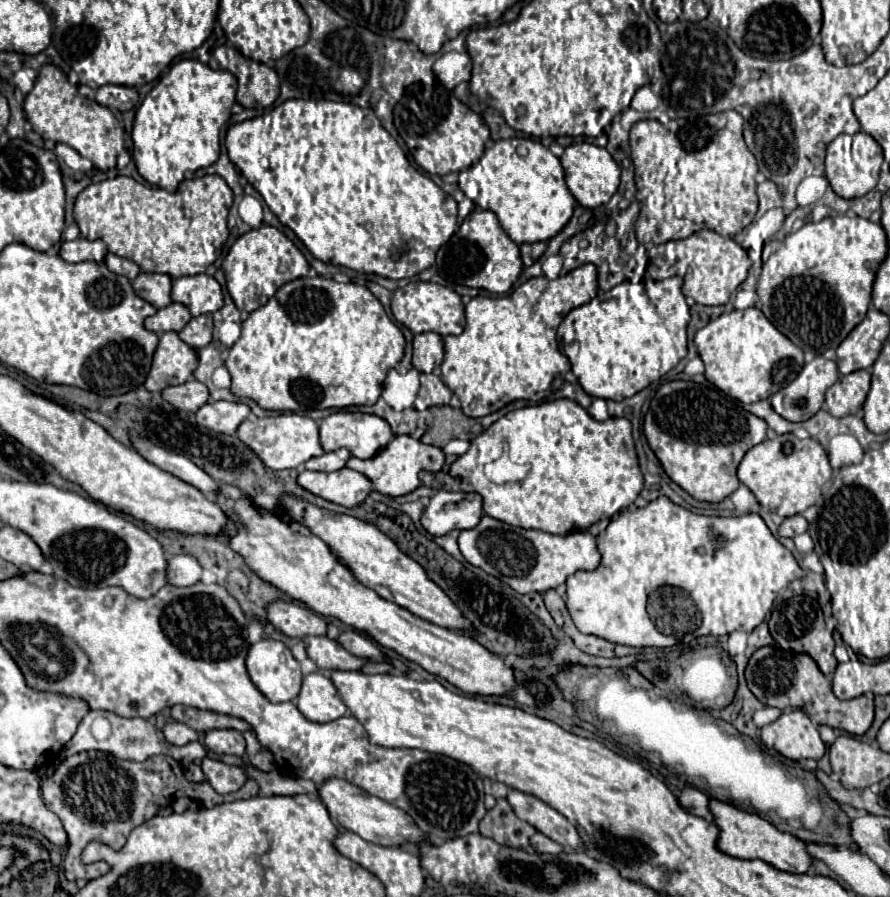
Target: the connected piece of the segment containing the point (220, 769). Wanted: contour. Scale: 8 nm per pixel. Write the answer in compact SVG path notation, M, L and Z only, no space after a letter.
M204 758L202 760L202 770L204 770L204 776L206 780L210 782L210 786L218 792L218 794L230 794L230 792L236 792L240 790L248 776L244 772L244 768L240 766L230 766L230 764L224 764L220 760L212 760L212 758Z

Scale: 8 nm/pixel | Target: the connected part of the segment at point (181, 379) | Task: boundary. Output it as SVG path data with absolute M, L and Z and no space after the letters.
M164 332L154 352L152 368L144 386L150 392L162 392L166 386L184 384L192 376L196 366L196 350L182 342L176 332Z

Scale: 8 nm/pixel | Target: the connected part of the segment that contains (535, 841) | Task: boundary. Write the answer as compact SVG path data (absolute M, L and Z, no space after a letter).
M536 832L532 838L530 838L530 846L536 850L536 852L548 852L548 854L560 854L562 852L562 846L556 844L554 840L550 840L548 836Z

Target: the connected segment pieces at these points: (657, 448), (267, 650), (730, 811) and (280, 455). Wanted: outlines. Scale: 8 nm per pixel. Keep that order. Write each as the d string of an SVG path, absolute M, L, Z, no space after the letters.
M674 380L660 386L656 396L650 402L650 410L644 416L644 434L648 446L660 460L664 472L692 498L700 502L714 502L714 504L722 502L740 486L736 468L744 458L744 454L766 438L766 428L768 426L762 418L746 412L738 400L726 396L718 388L702 386L696 382L684 382L684 380Z
M260 640L258 644L252 644L246 658L248 674L254 686L270 700L270 702L292 702L300 694L302 684L302 672L300 664L294 660L290 650L276 640Z
M710 800L710 812L714 816L714 824L720 830L718 836L718 848L722 852L728 852L734 858L744 858L744 860L764 860L776 870L790 872L790 874L806 874L812 868L812 856L806 850L804 842L800 842L796 836L788 832L780 832L774 828L770 822L760 818L758 814L750 814L744 810L738 810L730 804Z
M294 412L288 414L276 414L276 416L268 416L268 418L256 418L250 416L246 418L240 426L238 432L240 440L244 444L248 444L248 448L252 448L256 452L256 456L260 456L260 460L264 460L264 464L268 464L268 468L272 470L286 470L286 468L300 468L302 464L306 464L310 458L314 456L322 456L324 450L320 446L318 440L318 424L308 418L308 416L300 416Z

